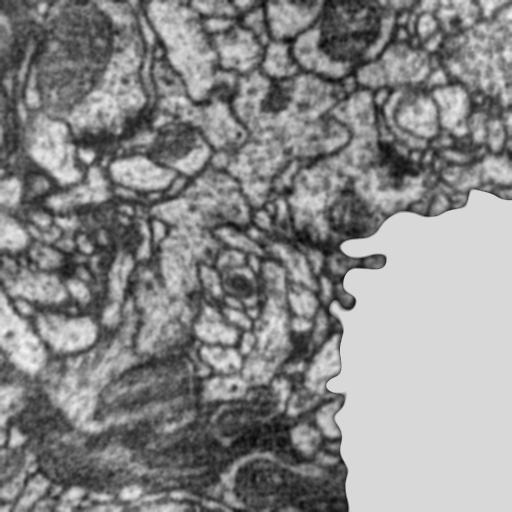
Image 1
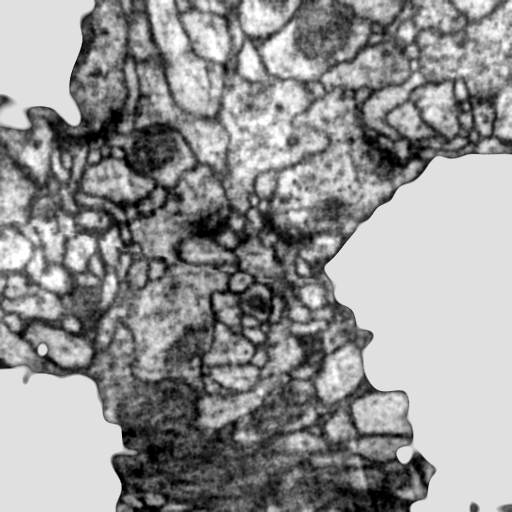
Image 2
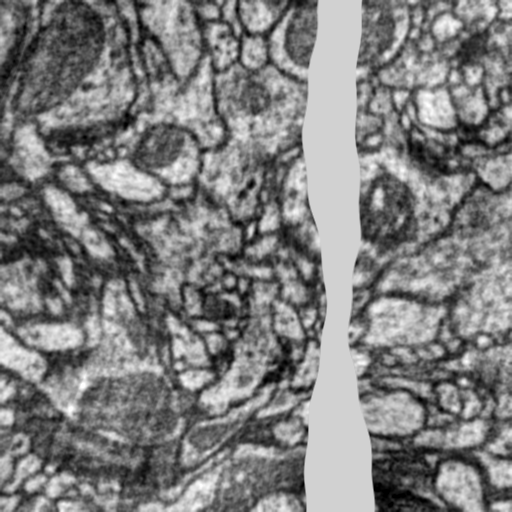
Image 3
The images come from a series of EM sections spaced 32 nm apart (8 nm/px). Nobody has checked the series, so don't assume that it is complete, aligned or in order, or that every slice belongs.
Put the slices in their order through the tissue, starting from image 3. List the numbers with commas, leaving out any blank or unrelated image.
3, 1, 2

